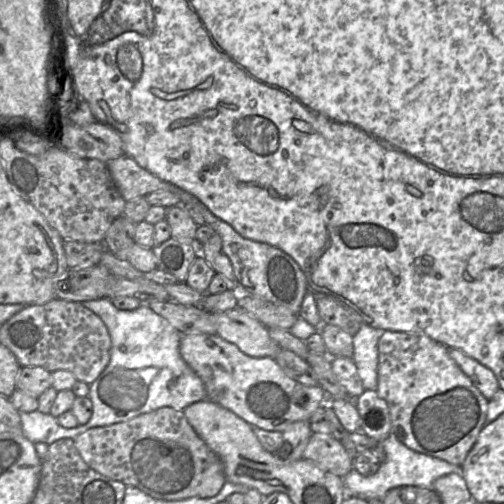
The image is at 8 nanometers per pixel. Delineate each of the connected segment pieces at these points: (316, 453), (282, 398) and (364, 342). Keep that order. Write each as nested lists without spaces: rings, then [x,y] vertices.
[[[313,433],[303,452],[303,459],[341,478],[353,469],[352,455],[331,435]]]
[[[181,334],[180,354],[204,383],[207,399],[225,407],[251,426],[267,431],[285,431],[297,421],[309,421],[312,414],[330,404],[320,386],[306,386],[290,378],[271,357],[251,357],[217,334]]]
[[[361,325],[355,335],[353,335],[353,356],[359,377],[361,378],[365,390],[376,390],[378,385],[378,341],[381,332],[387,330],[378,330],[369,325]]]

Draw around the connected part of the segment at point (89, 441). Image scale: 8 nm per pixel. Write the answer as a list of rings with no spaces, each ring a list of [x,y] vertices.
[[[164,406],[130,420],[103,427],[93,427],[74,438],[74,445],[93,470],[126,486],[137,487],[162,500],[182,500],[215,496],[226,480],[222,461],[199,437],[182,411]]]

